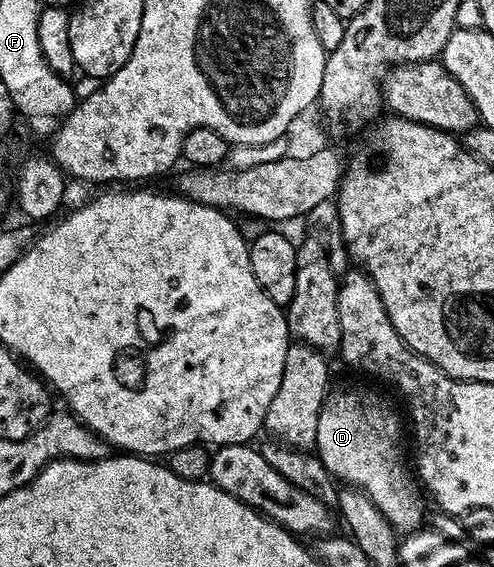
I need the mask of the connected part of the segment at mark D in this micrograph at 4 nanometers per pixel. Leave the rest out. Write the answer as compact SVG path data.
M333 389L324 399L318 416L314 450L333 478L366 492L397 531L415 532L426 522L426 494L415 469L410 468L410 454L404 451L404 438L406 442L406 426L401 411L399 414L382 395L372 390Z

